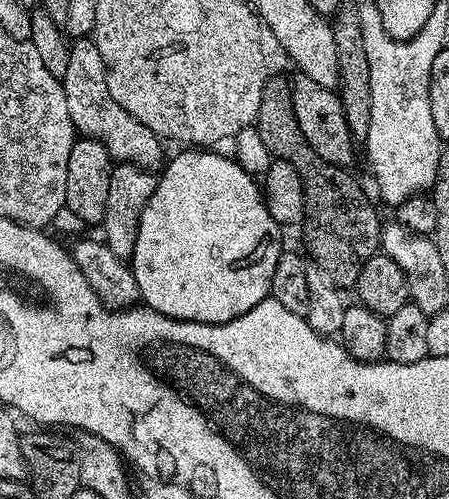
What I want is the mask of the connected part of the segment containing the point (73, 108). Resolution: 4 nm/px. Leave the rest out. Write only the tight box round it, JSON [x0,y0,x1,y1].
[63,39,167,171]

